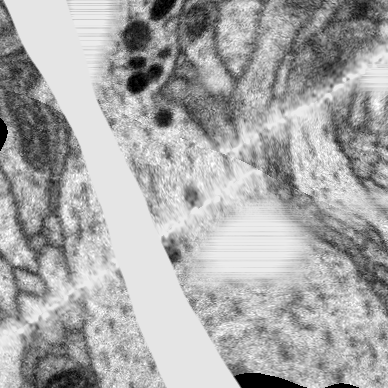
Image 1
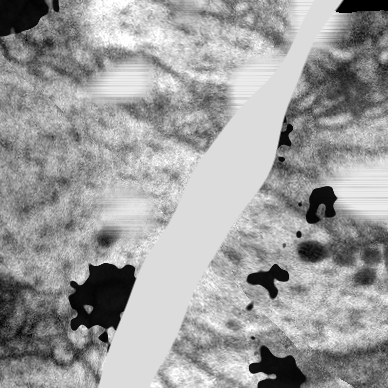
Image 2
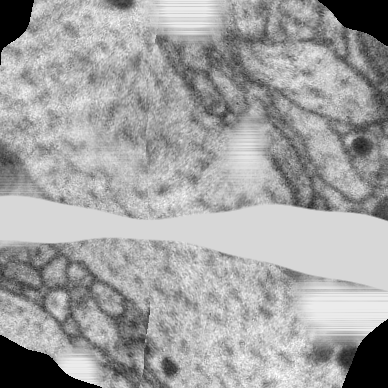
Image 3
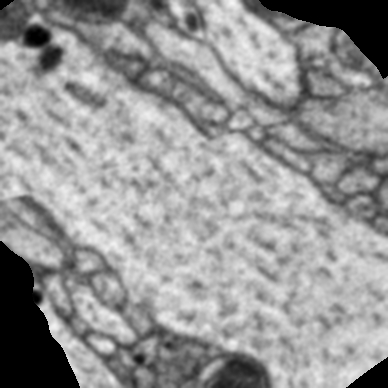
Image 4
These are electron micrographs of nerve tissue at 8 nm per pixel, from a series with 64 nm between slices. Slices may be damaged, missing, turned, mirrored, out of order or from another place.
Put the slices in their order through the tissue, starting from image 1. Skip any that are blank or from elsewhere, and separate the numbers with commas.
1, 2, 3, 4

